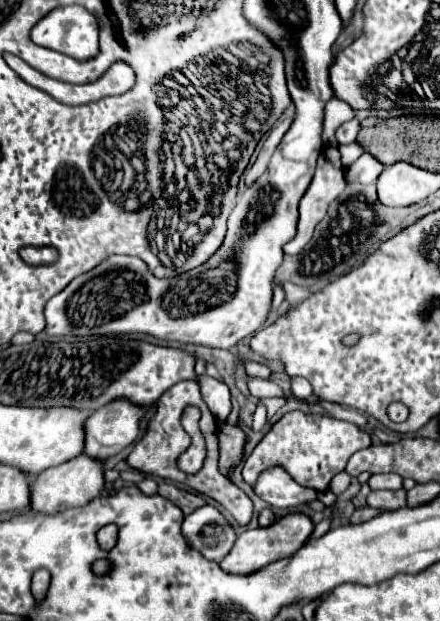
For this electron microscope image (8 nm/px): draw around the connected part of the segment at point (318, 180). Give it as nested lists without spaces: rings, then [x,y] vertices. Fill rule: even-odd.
[[[338,149],[336,155],[330,155],[330,161],[324,153],[319,155],[313,179],[300,203],[296,237],[284,245],[286,255],[296,255],[304,249],[314,233],[314,227],[324,219],[328,205],[344,191],[344,187],[344,167],[340,165]]]

